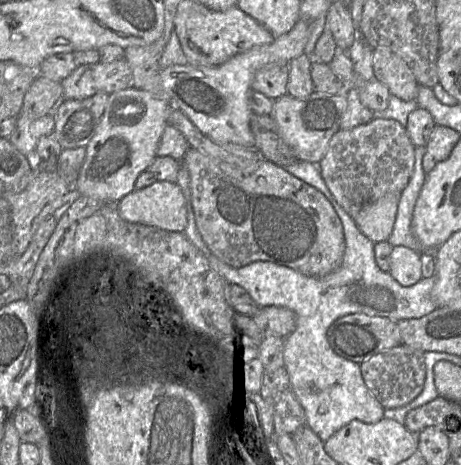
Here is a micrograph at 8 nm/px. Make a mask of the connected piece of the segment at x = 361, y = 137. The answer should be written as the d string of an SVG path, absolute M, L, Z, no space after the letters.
M374 117L368 123L357 126L352 129L347 130L339 129L332 136L324 157L318 163L322 178L325 181L329 191L331 192L335 200L338 202L338 204L353 218L367 204L372 203L389 193L402 193L403 190L408 185L409 180L413 174L414 164L415 164L415 146L413 145L407 134L406 127L404 127L401 123L399 123L394 119L384 119L376 117Z

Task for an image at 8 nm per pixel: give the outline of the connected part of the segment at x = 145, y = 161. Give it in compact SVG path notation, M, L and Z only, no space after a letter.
M127 88L109 94L101 121L94 136L86 145L86 157L77 178L77 189L81 196L118 203L124 196L135 190L135 183L140 173L156 158L158 145L165 127L168 125L168 109L166 101L156 98L147 91Z

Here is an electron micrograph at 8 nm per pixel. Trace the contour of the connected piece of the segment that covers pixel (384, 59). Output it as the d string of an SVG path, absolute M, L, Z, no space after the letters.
M389 47L373 49L374 78L404 101L416 100L419 84L406 62Z

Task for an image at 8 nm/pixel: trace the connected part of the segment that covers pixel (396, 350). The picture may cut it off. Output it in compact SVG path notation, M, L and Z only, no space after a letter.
M399 345L380 352L360 363L363 380L385 409L399 408L413 401L423 390L426 365L424 352L407 345Z

